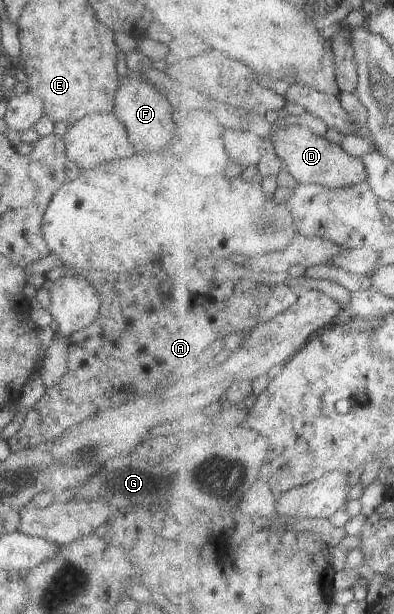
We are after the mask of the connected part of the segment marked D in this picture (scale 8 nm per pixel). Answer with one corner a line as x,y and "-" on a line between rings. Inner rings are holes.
306,123
282,126
271,135
271,143
299,185
320,184
327,188
345,188
369,181
363,159
350,155
341,144
331,143
326,136
313,133

